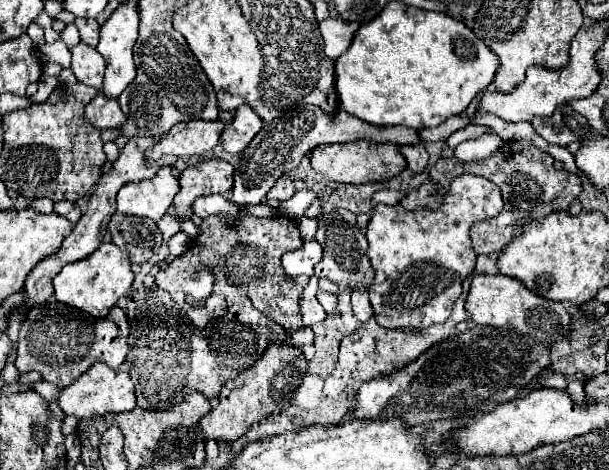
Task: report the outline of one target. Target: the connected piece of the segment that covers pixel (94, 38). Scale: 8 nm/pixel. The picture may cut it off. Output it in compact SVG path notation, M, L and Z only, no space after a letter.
M79 17L75 21L79 33L81 33L81 41L85 41L87 45L97 45L99 41L99 23L95 19L83 19Z

